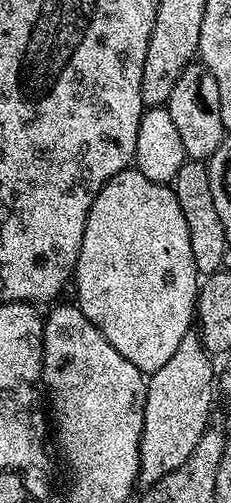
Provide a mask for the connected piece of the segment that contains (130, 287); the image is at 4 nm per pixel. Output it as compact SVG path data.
M129 169L118 173L98 193L86 217L82 249L78 253L74 272L74 302L89 321L97 327L139 371L151 373L162 369L182 337L193 330L197 314L198 272L194 253L190 253L190 229L182 217L182 205L167 183L155 183L150 177Z

